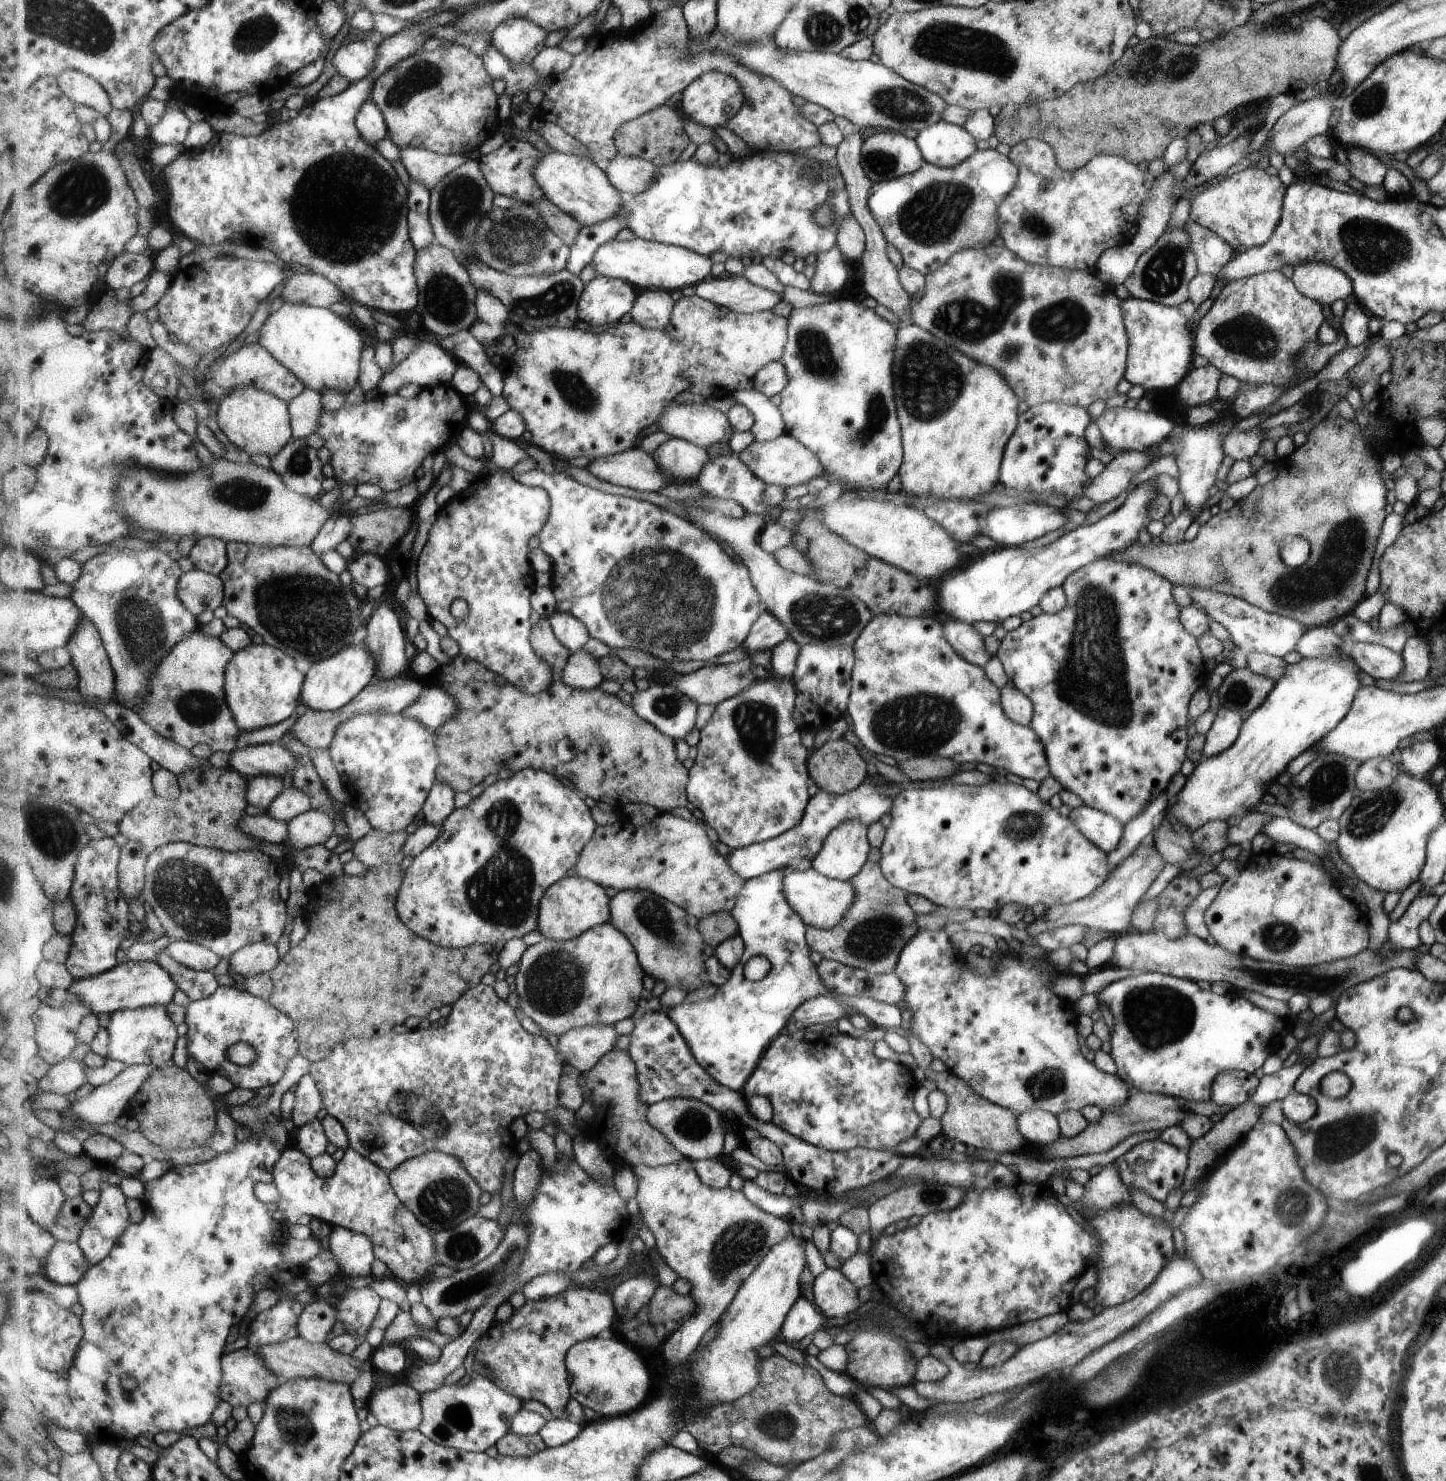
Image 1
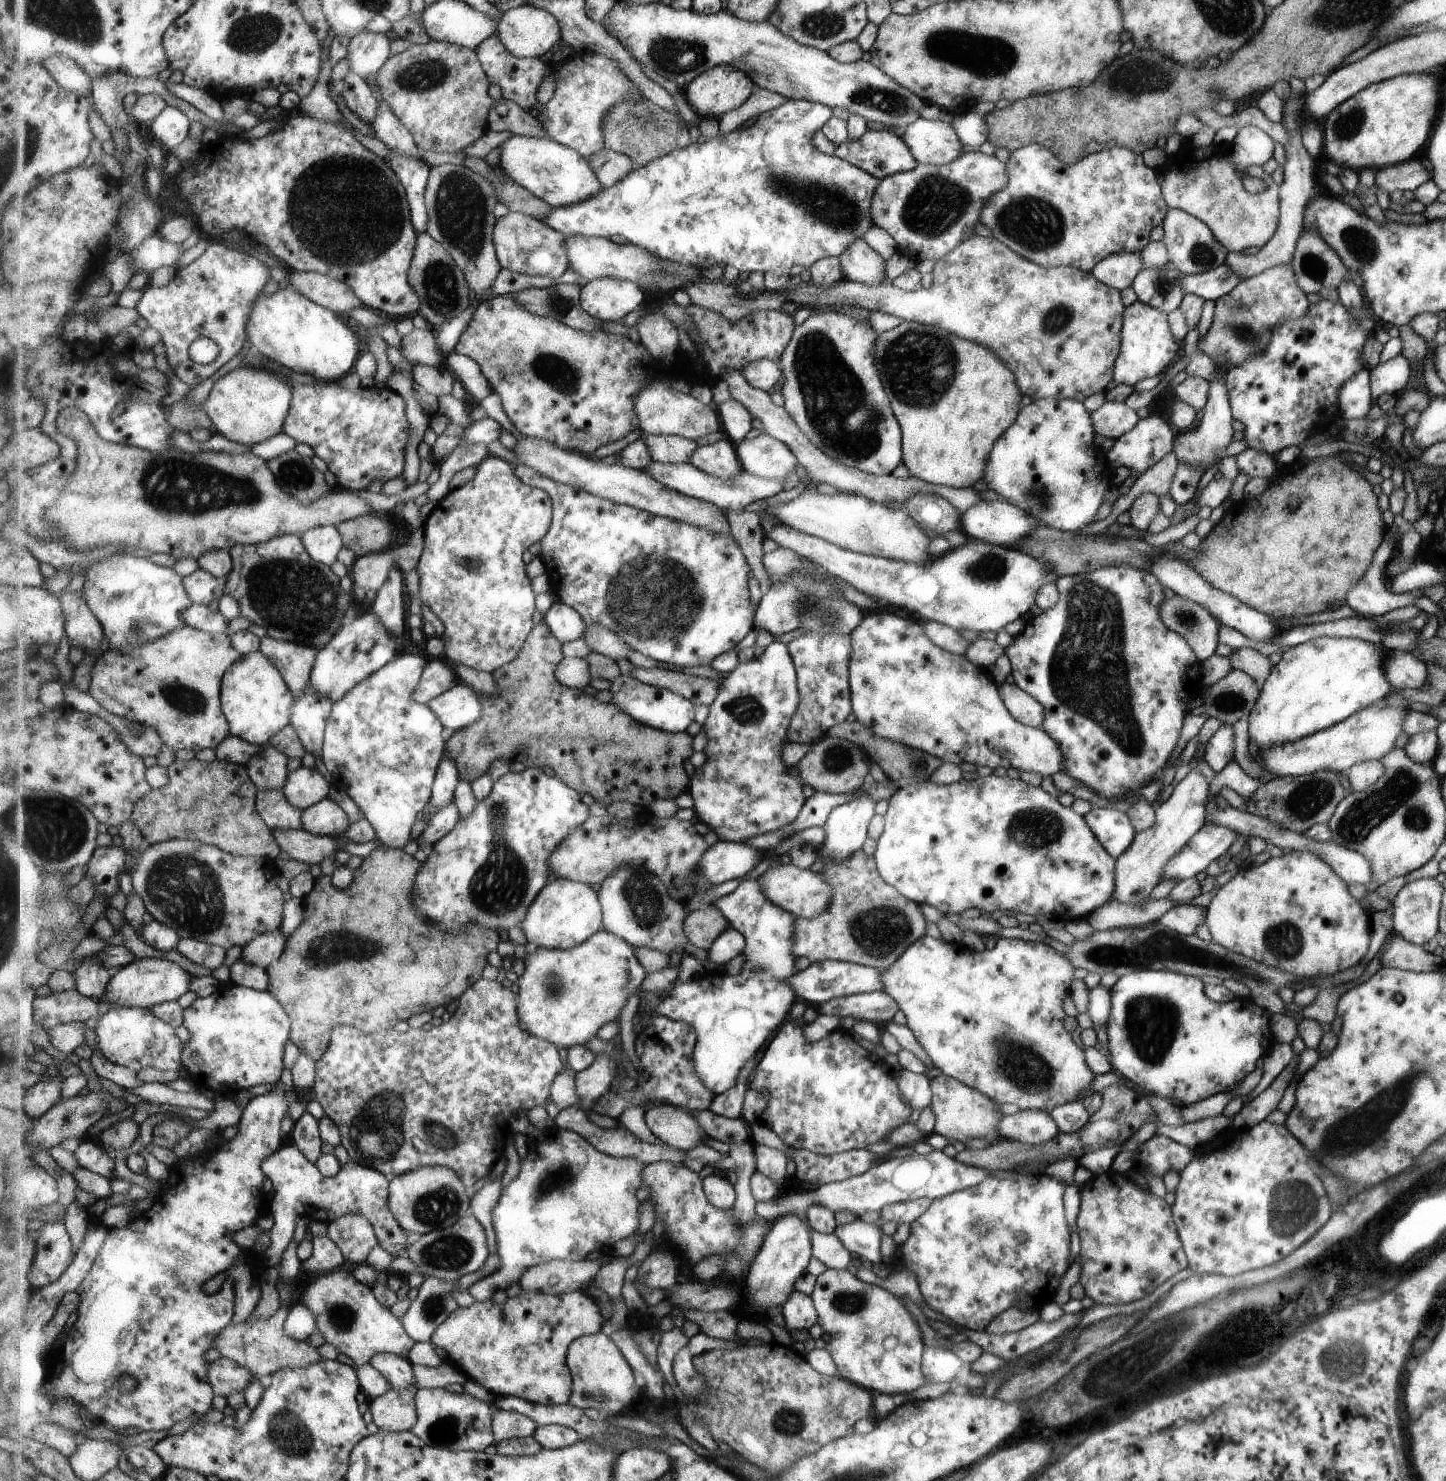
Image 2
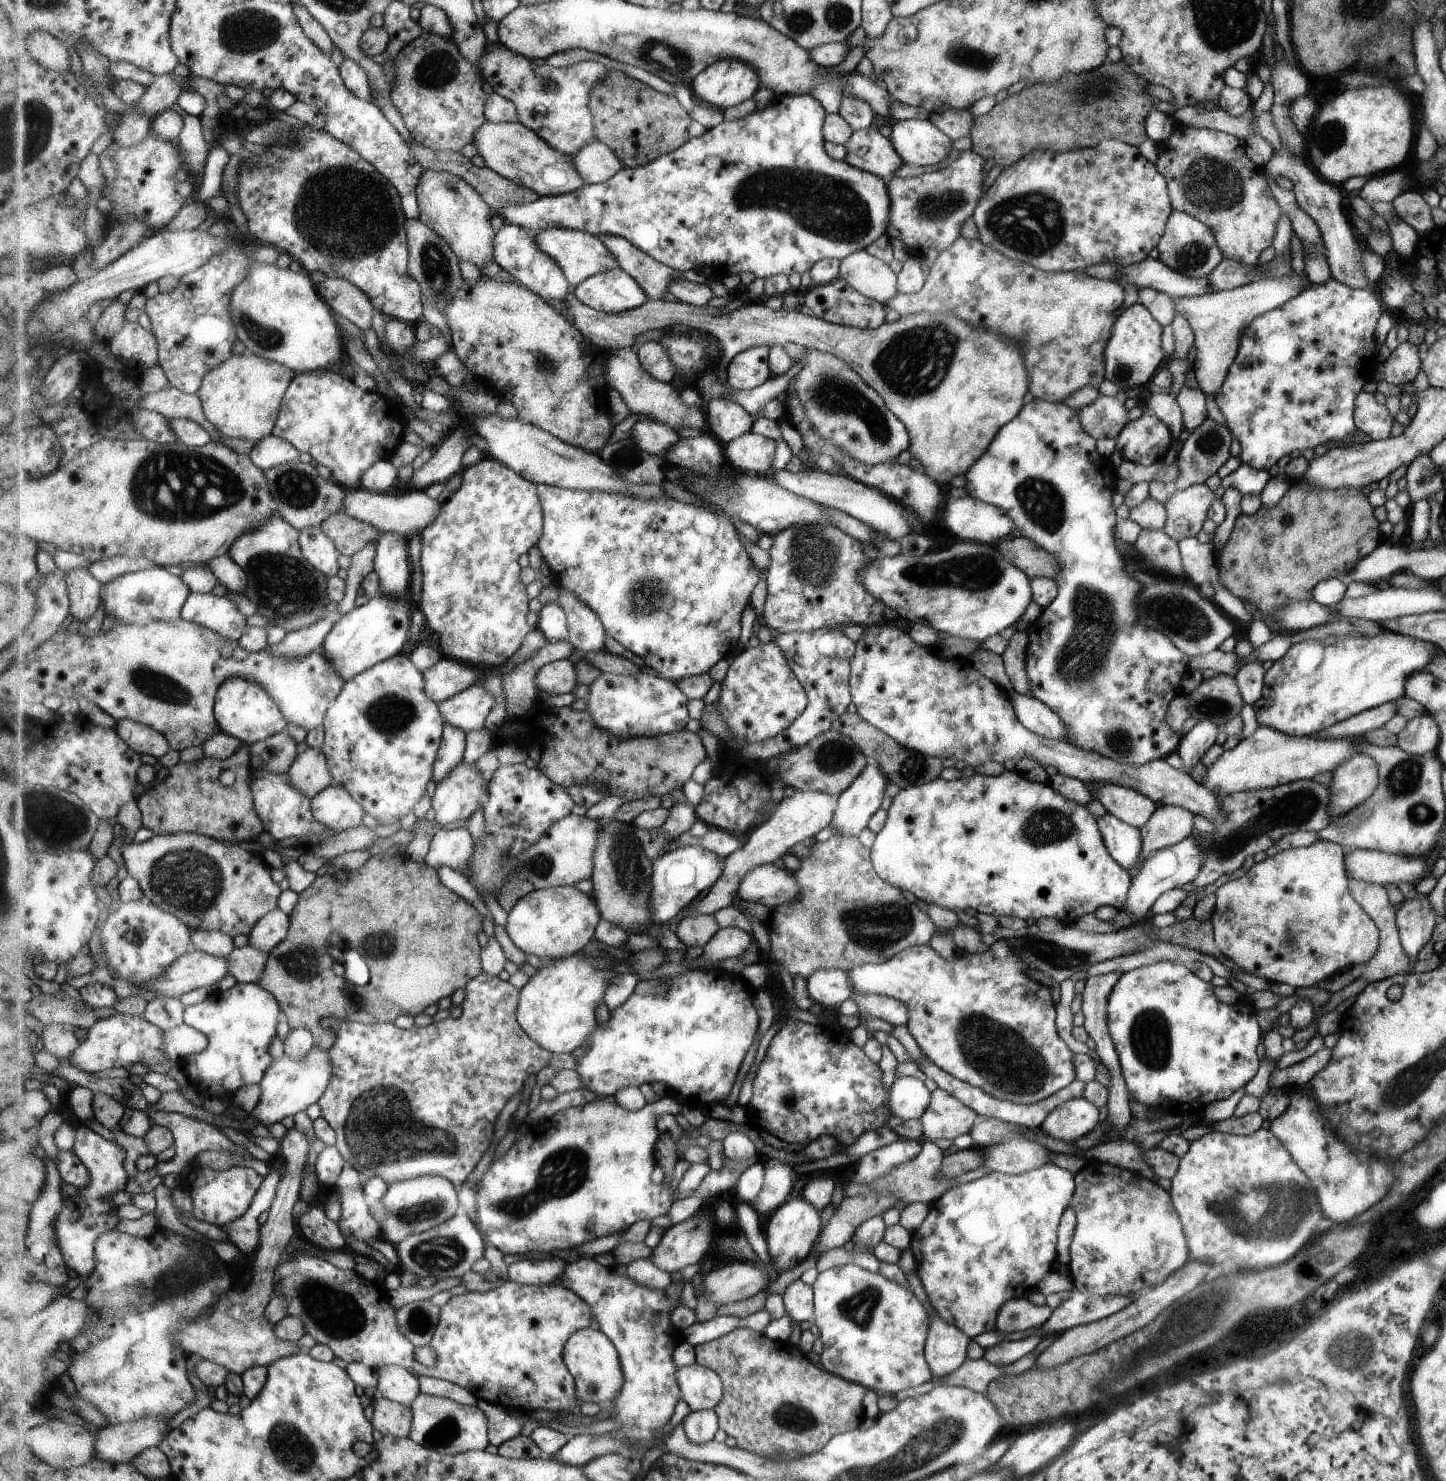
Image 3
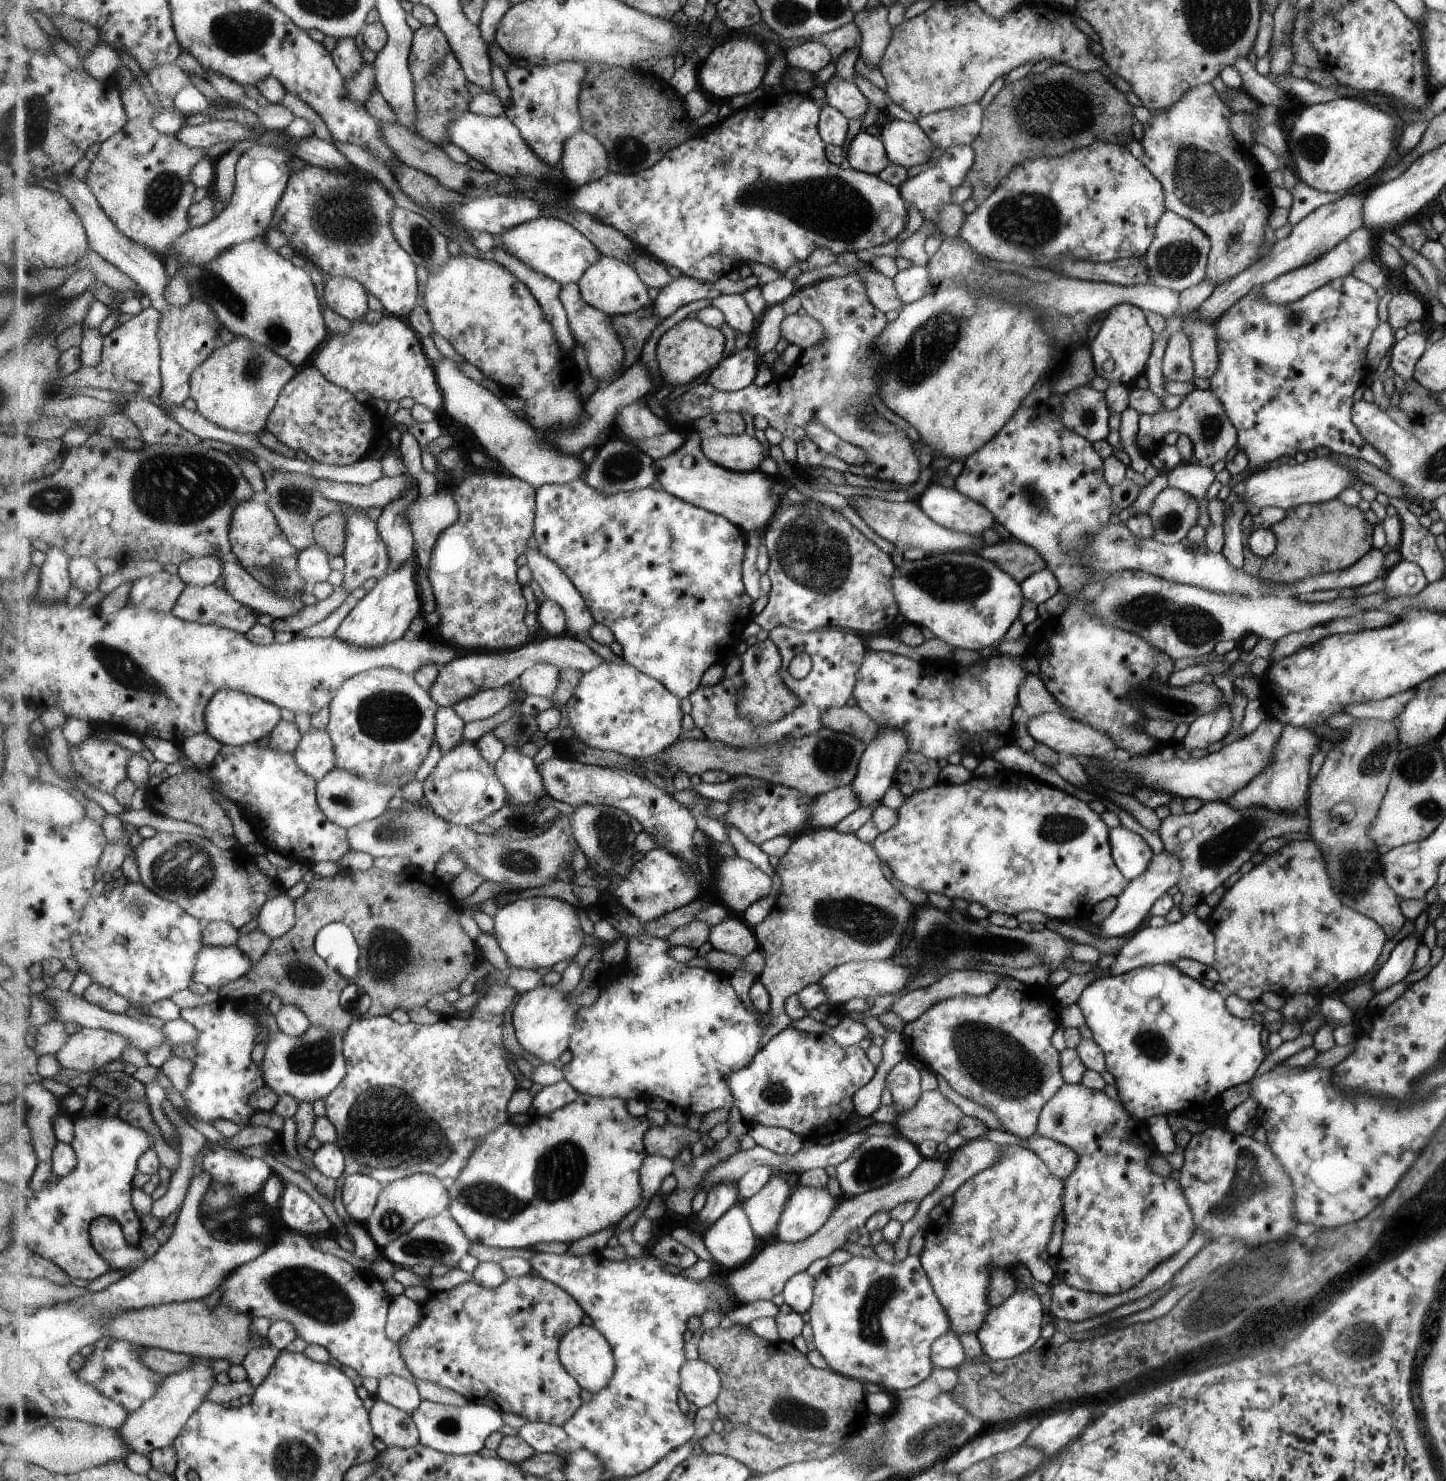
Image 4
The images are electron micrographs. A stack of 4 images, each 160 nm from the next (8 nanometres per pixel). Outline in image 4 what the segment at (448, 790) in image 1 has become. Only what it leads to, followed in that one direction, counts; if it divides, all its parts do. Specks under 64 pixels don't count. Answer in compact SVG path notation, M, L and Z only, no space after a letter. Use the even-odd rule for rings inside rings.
M439 707L436 720L438 722L437 742L442 755L463 744L466 722L453 707Z

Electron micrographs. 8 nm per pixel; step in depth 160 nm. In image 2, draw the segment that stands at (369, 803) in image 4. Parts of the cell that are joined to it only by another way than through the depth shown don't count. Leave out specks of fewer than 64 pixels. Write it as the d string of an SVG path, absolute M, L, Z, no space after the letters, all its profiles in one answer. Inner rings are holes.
M333 798L323 799L302 814L301 829L318 837L343 835L351 825L347 812Z

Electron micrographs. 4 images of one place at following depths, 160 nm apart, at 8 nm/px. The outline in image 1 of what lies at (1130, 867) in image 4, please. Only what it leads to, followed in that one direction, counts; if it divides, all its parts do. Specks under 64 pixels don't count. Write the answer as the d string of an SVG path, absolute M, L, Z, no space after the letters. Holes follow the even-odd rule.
M1081 805L1071 809L1067 818L1091 844L1104 853L1113 850L1121 838L1123 825L1097 809Z

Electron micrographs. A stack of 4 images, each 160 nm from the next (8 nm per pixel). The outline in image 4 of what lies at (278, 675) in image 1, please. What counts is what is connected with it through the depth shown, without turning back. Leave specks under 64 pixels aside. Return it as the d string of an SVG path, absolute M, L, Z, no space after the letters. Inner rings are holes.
M239 689L218 690L206 706L207 732L224 745L236 747L268 739L274 728L281 722L280 706Z

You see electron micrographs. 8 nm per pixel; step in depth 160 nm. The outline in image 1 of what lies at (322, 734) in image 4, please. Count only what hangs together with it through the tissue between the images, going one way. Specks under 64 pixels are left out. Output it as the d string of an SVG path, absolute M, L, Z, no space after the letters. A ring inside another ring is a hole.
M297 787L285 789L277 799L271 803L267 814L278 821L291 822L296 816L312 809L312 800L309 794Z

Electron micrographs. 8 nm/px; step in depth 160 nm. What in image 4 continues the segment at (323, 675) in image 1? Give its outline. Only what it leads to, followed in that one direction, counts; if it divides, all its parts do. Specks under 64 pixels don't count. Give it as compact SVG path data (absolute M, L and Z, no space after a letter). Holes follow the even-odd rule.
M415 556L402 567L389 572L349 612L334 635L346 642L358 644L360 647L375 648L399 642L407 634L415 617L423 612L421 598L419 598L419 586L417 585L417 567L419 567L419 562Z

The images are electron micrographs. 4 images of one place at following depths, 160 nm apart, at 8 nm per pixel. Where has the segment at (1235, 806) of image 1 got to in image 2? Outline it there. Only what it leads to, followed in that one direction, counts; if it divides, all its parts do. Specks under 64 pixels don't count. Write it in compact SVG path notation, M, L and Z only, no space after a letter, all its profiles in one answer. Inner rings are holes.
M1317 637L1284 650L1280 659L1271 665L1268 677L1261 683L1259 696L1250 708L1248 740L1252 740L1259 751L1293 743L1386 697L1391 686L1380 665L1385 651L1383 647L1347 637Z

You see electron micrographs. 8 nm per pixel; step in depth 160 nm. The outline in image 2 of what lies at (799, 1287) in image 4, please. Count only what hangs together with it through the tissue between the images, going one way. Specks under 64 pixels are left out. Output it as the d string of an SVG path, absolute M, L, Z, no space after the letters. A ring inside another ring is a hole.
M795 1291L782 1306L788 1331L802 1331L813 1328L819 1322L819 1313L812 1295Z

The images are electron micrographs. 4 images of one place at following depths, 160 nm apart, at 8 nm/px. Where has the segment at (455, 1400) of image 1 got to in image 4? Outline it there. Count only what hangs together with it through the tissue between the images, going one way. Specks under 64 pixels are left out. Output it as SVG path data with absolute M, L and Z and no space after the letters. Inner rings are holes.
M423 1401L412 1415L415 1424L419 1427L422 1445L447 1454L461 1456L481 1452L486 1447L487 1437L505 1424L498 1410L475 1403L456 1407L433 1401Z

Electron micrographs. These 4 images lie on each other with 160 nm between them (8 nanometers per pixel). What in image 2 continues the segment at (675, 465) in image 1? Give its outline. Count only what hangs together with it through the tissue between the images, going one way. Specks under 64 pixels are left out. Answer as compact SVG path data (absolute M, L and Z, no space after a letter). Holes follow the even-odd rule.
M641 434L647 441L653 461L662 463L689 463L700 444L679 435Z

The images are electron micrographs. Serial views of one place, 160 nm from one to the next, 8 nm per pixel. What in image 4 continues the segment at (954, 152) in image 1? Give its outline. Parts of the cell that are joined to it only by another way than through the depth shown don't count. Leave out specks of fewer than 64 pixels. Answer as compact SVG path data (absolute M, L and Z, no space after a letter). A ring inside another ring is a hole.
M893 119L880 128L880 136L890 162L905 168L927 162L934 150L916 121Z

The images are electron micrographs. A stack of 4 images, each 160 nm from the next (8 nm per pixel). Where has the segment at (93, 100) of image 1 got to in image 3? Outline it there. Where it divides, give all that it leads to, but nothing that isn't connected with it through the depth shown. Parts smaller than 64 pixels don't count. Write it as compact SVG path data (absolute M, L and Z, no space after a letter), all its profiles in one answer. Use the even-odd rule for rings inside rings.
M41 31L29 36L27 46L31 48L31 54L41 60L43 66L49 66L51 70L69 70L71 68L71 56L65 44L61 44L51 34L43 34Z

